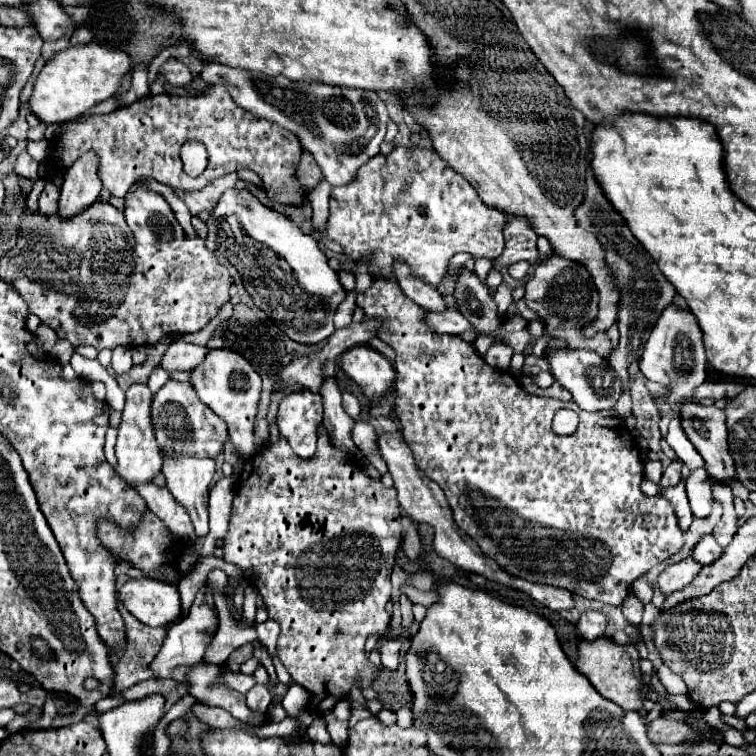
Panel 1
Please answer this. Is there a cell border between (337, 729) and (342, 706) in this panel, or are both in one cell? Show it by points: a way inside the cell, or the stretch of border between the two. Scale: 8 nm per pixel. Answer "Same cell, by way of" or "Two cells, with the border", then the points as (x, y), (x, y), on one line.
Two cells, with the border (332, 712), (335, 716), (335, 719), (338, 719), (339, 721), (348, 722)

